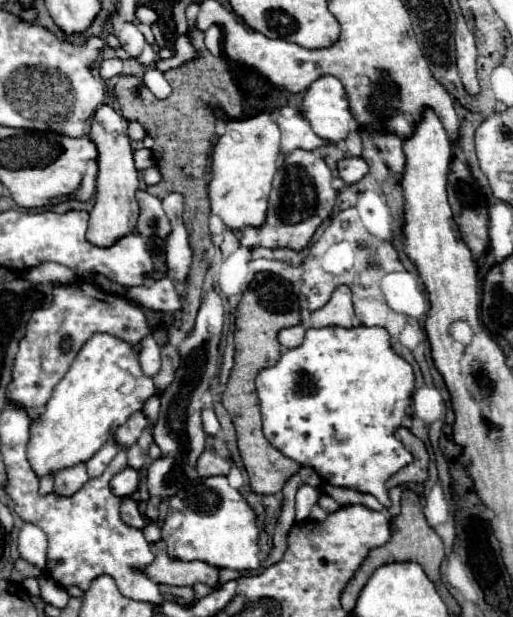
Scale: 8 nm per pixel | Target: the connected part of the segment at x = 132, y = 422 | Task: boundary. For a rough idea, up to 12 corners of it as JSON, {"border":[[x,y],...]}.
{"border":[[138,411],[114,433],[114,443],[130,447],[148,427]]}

